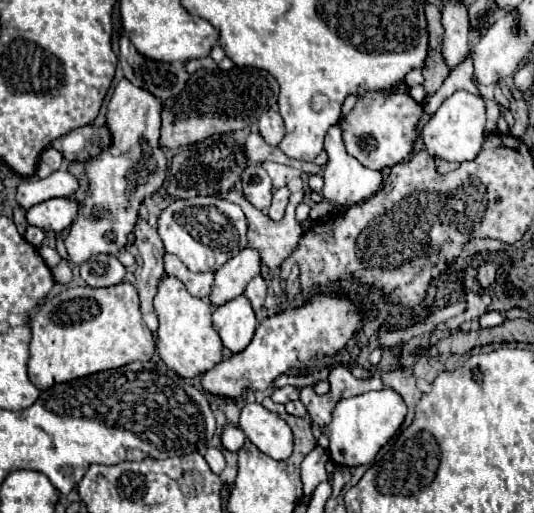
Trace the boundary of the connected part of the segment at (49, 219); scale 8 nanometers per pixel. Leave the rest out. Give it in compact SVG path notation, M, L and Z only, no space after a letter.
M49 199L27 211L27 223L43 231L63 231L73 223L77 203L73 199Z

